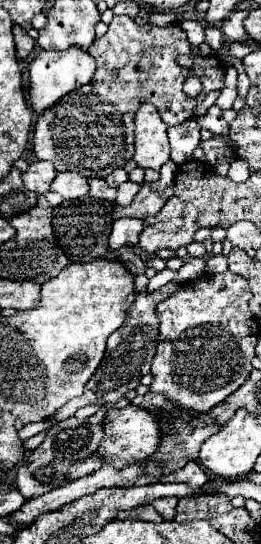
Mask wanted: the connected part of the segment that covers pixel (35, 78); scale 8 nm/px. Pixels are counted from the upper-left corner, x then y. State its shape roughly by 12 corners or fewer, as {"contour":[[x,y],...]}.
{"contour":[[72,45],[30,61],[30,101],[40,113],[86,85],[94,57]]}

